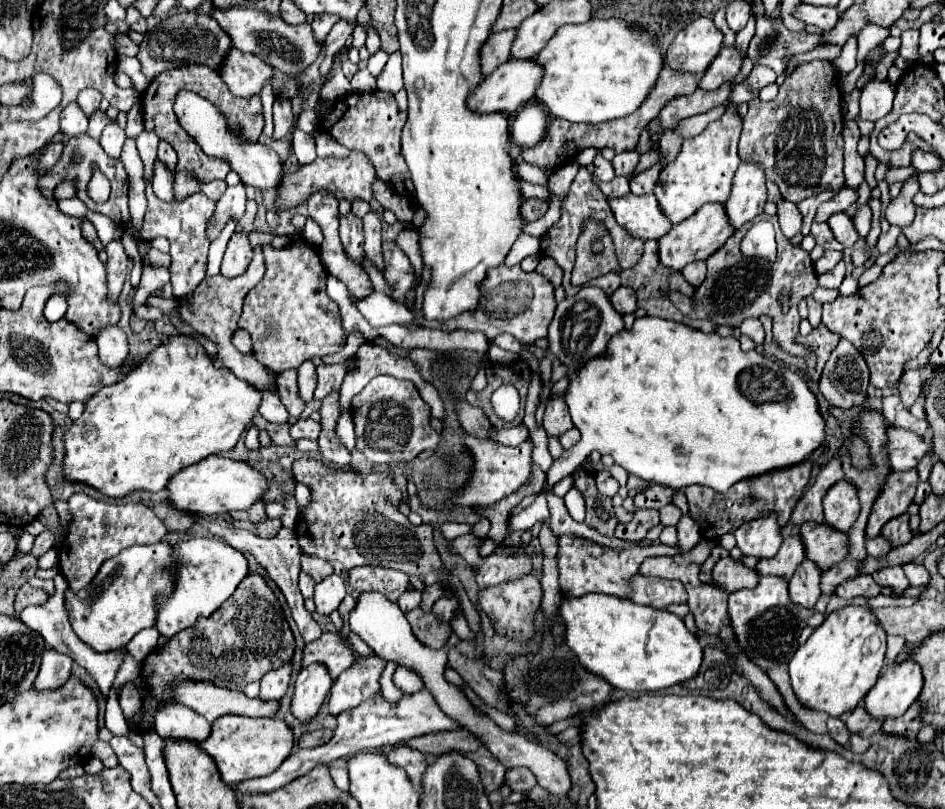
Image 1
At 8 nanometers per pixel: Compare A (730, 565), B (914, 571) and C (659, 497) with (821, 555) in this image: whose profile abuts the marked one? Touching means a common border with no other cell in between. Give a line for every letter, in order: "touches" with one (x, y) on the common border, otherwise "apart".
A: apart
B: apart
C: apart

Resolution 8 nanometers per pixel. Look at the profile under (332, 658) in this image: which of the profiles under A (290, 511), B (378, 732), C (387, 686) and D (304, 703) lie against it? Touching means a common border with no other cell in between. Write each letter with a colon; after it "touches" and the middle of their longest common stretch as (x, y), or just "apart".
A: touches (315, 639)
B: apart
C: apart
D: touches (323, 665)

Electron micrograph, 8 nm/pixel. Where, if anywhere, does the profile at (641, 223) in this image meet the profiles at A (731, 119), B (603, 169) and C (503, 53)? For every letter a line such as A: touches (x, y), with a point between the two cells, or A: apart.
A: touches (661, 209)
B: apart
C: apart

